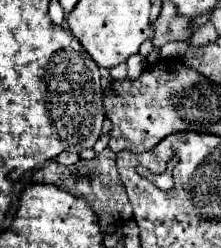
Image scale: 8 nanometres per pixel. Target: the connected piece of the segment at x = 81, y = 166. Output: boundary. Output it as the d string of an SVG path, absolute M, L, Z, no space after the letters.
M104 148L92 160L78 160L72 166L64 166L64 164L58 164L56 160L50 160L32 174L32 182L54 184L56 188L60 188L64 192L70 192L74 196L84 198L94 208L94 212L98 216L98 224L100 224L102 230L118 228L132 218L132 204L130 204L130 200L126 196L126 190L124 190L124 184L118 176L116 154L110 148Z

